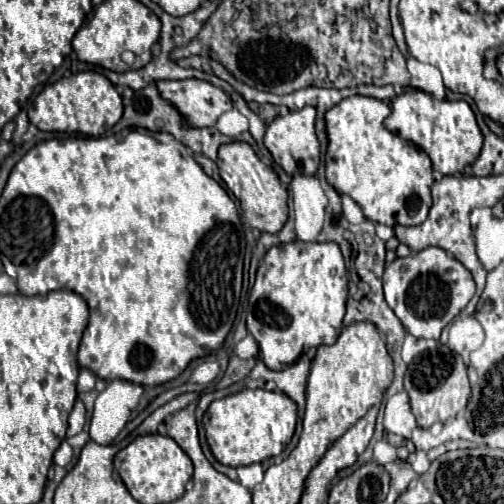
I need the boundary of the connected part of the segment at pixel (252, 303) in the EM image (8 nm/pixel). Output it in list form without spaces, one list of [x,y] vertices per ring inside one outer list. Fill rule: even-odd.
[[[279,243],[265,253],[249,297],[247,331],[259,343],[263,363],[279,371],[311,347],[333,345],[343,329],[347,269],[337,243]]]

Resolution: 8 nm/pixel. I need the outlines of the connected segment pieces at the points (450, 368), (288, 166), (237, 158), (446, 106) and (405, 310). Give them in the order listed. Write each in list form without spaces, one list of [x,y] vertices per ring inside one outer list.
[[[441,343],[415,357],[411,365],[411,385],[405,385],[419,427],[431,427],[433,423],[447,421],[449,417],[455,417],[459,411],[463,411],[469,401],[469,389],[471,385],[463,357]]]
[[[303,107],[301,111],[291,111],[285,117],[275,117],[273,123],[267,125],[265,147],[287,175],[315,175],[321,163],[321,143],[315,133],[315,109]]]
[[[233,141],[221,145],[218,150],[217,165],[219,174],[225,181],[227,189],[239,199],[243,211],[243,223],[255,227],[263,233],[277,233],[287,221],[287,189],[281,187],[279,177],[275,171],[265,167],[259,157],[255,155],[253,147],[243,141]]]
[[[407,89],[397,95],[397,99],[393,99],[387,127],[393,133],[403,133],[403,129],[413,127],[413,135],[399,137],[405,137],[407,141],[413,141],[417,147],[421,147],[431,157],[433,169],[441,175],[463,173],[469,165],[475,163],[483,147],[483,133],[479,131],[467,101],[439,101],[419,89]]]
[[[427,247],[389,263],[383,275],[383,291],[387,305],[395,311],[411,335],[439,339],[443,327],[447,327],[467,307],[475,293],[475,281],[471,271],[465,269],[453,255],[439,247]]]

